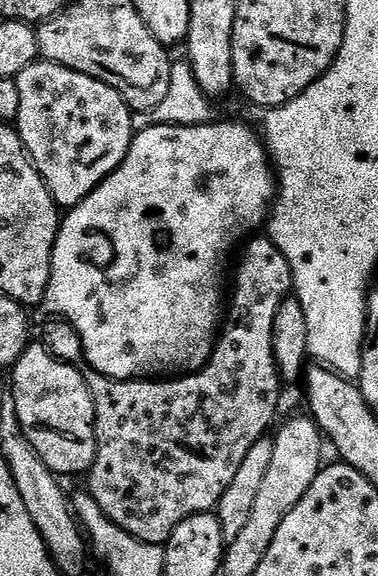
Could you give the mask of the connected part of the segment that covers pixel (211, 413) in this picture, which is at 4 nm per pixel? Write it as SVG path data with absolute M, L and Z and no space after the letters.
M253 236L243 249L244 258L236 273L236 294L232 297L232 306L229 309L227 306L226 320L218 334L212 358L194 373L175 379L119 381L102 375L88 362L80 333L70 322L52 319L44 329L42 341L48 346L48 352L79 371L94 399L96 458L86 474L86 492L113 523L122 527L122 531L147 545L163 546L178 523L199 513L213 512L222 495L226 495L226 487L230 487L234 475L238 475L238 467L242 467L242 459L246 459L250 447L273 428L272 420L280 405L282 388L274 359L274 319L278 319L278 311L293 292L292 268L286 255L282 255L267 236Z

